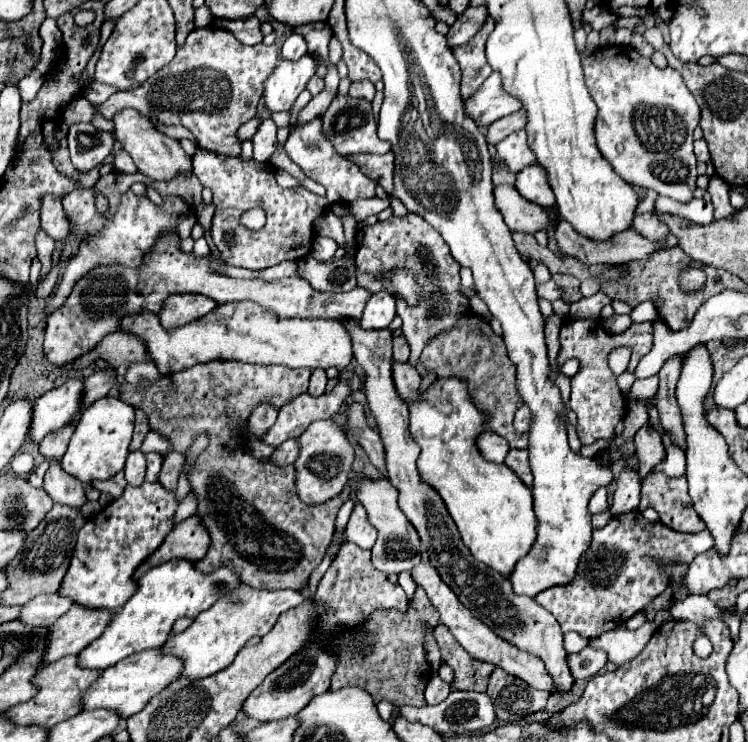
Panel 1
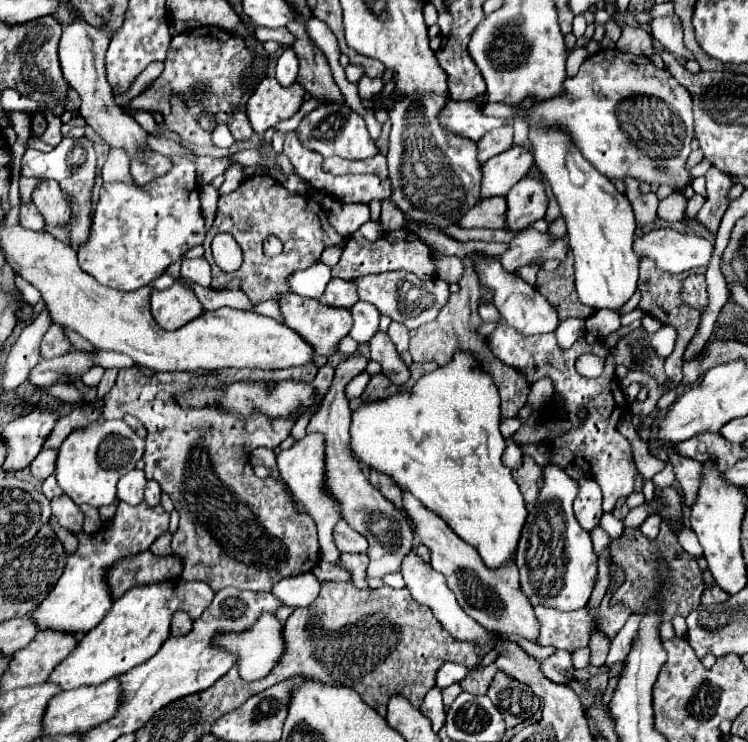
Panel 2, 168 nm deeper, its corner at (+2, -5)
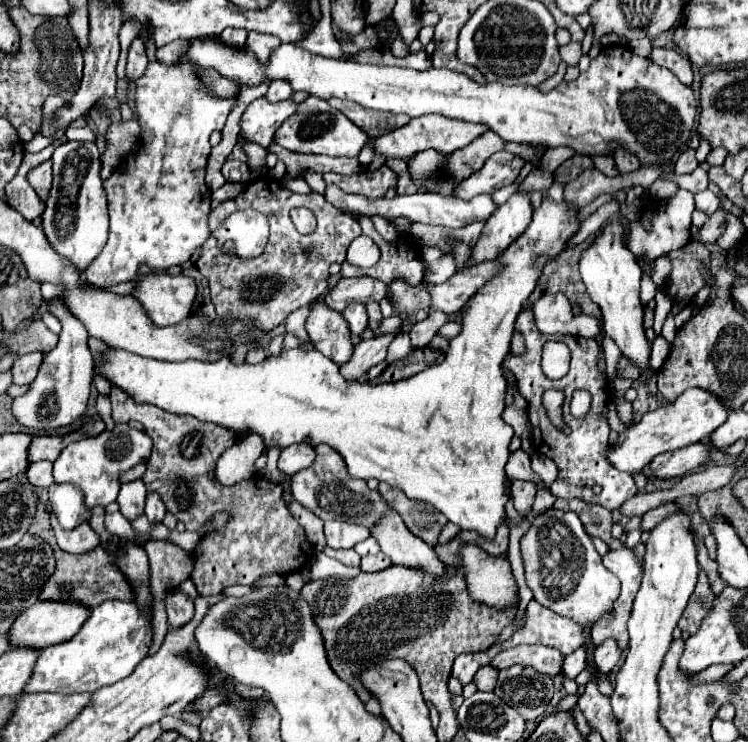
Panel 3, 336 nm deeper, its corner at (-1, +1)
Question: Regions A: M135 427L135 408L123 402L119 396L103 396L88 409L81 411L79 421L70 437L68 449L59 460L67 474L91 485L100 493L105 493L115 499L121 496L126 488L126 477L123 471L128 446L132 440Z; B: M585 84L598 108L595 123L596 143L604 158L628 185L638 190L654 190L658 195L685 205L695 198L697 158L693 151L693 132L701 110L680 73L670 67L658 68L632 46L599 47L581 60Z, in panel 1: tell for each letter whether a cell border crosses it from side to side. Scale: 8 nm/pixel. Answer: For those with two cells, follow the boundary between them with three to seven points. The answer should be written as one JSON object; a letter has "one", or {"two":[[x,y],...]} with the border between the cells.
{"A":{"two":[[122,471],[117,471],[107,479],[94,479],[91,484]]},"B":"one"}

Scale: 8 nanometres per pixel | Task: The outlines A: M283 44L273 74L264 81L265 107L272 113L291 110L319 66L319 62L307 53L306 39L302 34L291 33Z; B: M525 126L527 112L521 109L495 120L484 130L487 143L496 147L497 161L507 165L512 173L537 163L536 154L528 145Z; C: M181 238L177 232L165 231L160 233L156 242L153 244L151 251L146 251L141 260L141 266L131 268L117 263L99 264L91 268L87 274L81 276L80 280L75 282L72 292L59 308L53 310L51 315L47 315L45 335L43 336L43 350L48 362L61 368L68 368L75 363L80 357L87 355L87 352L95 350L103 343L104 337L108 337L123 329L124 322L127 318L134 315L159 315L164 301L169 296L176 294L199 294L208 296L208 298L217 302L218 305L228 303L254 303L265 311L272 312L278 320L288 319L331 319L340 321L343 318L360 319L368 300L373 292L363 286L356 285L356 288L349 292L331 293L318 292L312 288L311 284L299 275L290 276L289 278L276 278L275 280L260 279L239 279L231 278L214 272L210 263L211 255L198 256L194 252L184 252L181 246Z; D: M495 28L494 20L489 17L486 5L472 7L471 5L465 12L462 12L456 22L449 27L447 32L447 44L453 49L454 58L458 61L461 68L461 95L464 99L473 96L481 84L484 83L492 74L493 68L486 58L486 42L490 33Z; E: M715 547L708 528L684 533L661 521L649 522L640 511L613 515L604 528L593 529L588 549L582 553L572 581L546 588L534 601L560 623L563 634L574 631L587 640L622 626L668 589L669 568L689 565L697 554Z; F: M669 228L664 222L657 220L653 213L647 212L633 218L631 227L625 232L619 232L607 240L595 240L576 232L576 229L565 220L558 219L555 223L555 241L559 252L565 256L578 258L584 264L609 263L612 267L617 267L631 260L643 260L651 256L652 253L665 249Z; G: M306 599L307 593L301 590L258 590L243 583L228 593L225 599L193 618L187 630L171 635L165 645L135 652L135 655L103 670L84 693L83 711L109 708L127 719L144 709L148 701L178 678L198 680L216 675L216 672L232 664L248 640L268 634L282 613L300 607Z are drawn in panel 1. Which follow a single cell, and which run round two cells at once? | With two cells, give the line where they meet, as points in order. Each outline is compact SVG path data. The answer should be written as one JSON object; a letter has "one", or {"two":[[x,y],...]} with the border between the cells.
{"A":{"two":[[307,53],[295,60],[280,58]]},"B":{"two":[[524,129],[517,129],[494,144]]},"C":"one","D":{"two":[[489,17],[484,22],[480,31],[465,45],[453,49]]},"E":"one","F":{"two":[[632,226],[635,231],[655,243],[659,248]]},"G":{"two":[[165,645],[164,649],[166,651],[175,652],[183,660],[182,676]]}}

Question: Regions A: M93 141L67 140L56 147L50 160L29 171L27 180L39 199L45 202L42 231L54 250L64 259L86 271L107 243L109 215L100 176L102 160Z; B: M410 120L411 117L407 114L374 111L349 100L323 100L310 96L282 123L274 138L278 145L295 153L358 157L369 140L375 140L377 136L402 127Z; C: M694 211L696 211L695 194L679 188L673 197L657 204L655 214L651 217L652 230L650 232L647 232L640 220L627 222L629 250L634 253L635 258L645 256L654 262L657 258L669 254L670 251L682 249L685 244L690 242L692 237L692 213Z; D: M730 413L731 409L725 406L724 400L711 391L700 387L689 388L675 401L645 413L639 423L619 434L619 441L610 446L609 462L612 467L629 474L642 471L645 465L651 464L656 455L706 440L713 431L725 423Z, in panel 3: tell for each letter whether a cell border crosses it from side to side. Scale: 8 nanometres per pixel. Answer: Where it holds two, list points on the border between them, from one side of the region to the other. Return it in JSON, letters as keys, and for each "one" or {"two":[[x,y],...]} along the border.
{"A":{"two":[[50,160],[51,187],[44,201]]},"B":{"two":[[326,102],[352,120],[371,138]]},"C":"one","D":"one"}

